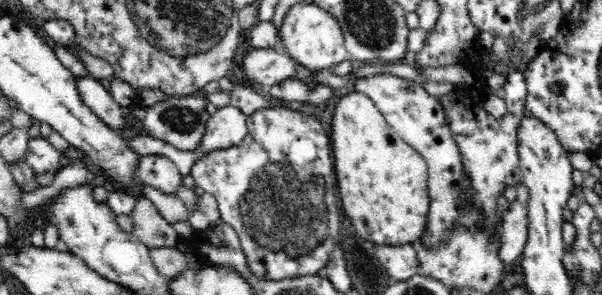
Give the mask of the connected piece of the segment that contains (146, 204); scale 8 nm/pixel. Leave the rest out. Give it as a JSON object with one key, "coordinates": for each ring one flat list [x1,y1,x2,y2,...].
{"coordinates":[[145,196,139,197,130,216,133,220,133,234,149,248,175,248,179,234,165,220,151,199]]}

